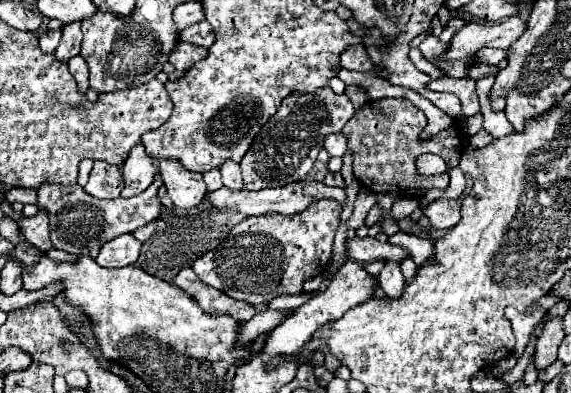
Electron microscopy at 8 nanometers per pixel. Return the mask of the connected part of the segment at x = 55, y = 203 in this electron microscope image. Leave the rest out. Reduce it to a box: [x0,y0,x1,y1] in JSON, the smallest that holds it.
[38,176,162,258]

